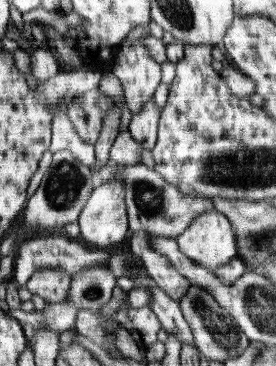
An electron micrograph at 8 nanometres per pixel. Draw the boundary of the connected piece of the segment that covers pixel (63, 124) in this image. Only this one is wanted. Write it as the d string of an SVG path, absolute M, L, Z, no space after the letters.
M57 112L53 120L52 146L49 147L50 153L56 151L69 151L73 157L78 158L84 165L96 165L96 150L90 143L84 142L78 132L74 130L72 121L64 115Z

